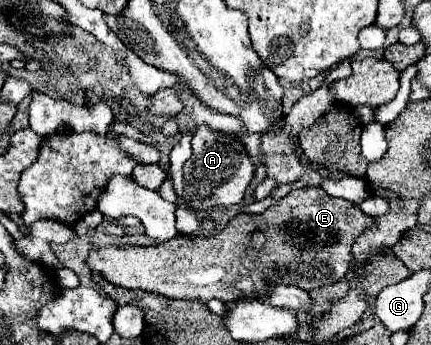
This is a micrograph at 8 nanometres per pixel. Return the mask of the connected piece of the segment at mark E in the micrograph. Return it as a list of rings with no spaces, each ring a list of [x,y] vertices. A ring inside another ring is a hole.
[[[306,186],[292,190],[262,214],[234,216],[216,236],[178,234],[164,244],[146,248],[92,248],[86,266],[122,288],[138,288],[168,298],[202,302],[218,298],[232,302],[248,296],[264,296],[270,282],[286,282],[304,290],[338,282],[346,276],[350,246],[362,226],[366,226],[366,214],[356,204],[332,198],[318,186]],[[256,230],[262,230],[266,236],[266,246],[260,252],[248,248],[248,240]]]

